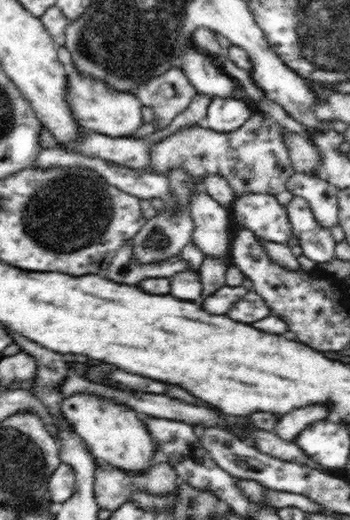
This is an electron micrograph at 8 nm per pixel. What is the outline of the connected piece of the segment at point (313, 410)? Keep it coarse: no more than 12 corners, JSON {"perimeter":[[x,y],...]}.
{"perimeter":[[327,404],[285,414],[273,431],[294,442],[305,426],[329,418]]}

